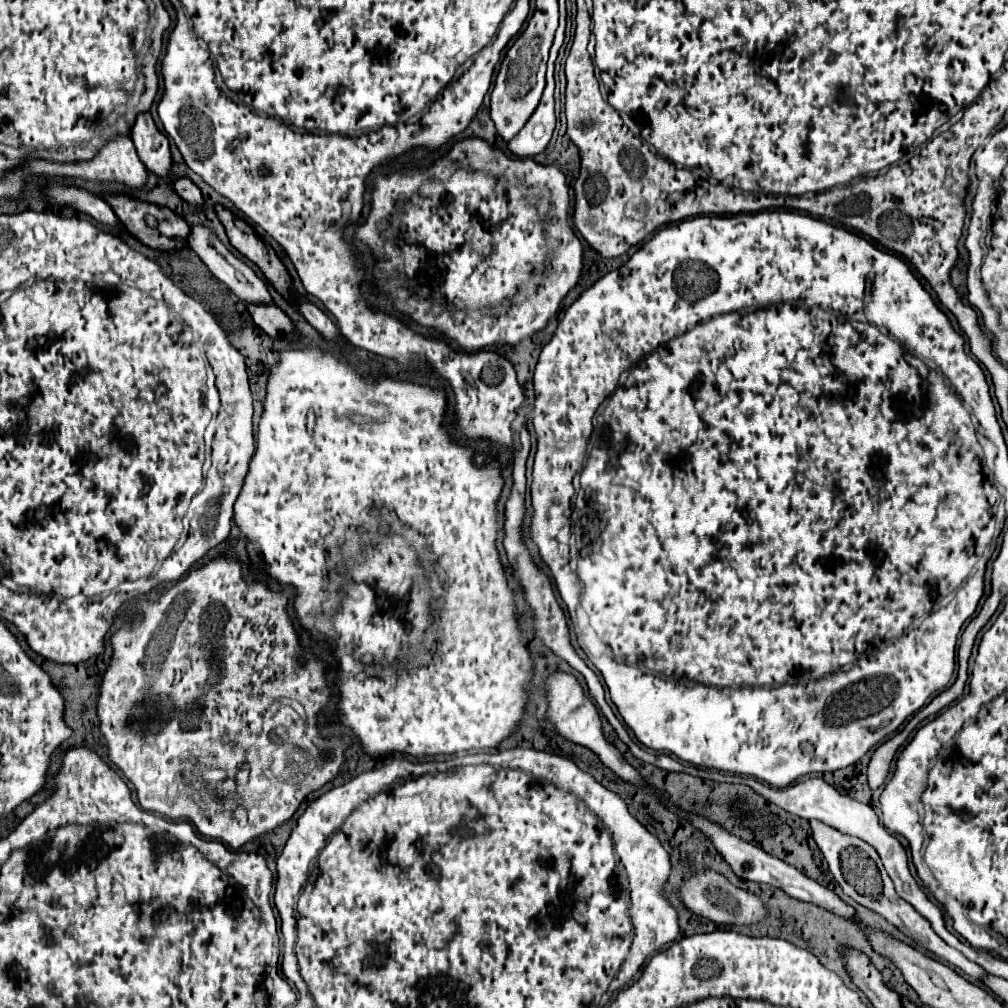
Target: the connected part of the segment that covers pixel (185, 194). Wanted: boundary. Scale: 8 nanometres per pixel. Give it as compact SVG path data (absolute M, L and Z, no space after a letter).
M175 178L175 180L173 180L173 190L175 190L185 202L189 202L189 204L195 204L195 206L203 204L203 196L201 196L199 188L197 188L189 178Z

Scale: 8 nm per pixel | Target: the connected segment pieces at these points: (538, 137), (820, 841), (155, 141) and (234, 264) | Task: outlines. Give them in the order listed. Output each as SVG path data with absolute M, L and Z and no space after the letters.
M559 48L551 50L551 60L547 64L547 86L543 92L543 98L529 118L529 122L519 130L519 134L509 142L509 150L519 158L531 158L535 154L541 154L553 134L555 128L555 112L553 112L553 60L557 56Z
M809 820L811 824L811 832L813 832L813 840L817 842L819 850L823 852L827 864L829 864L829 870L835 878L835 882L843 888L843 892L847 896L851 896L855 902L859 902L861 906L867 906L869 910L881 914L887 922L891 922L893 926L897 926L905 936L909 936L911 940L915 940L919 946L923 946L925 950L933 952L937 958L941 958L943 962L963 970L965 974L981 980L981 976L985 976L985 970L981 966L977 966L975 962L967 960L959 950L951 948L949 944L945 944L931 928L931 924L915 912L915 908L905 902L893 888L893 882L891 878L887 876L883 864L881 864L881 858L879 854L875 852L873 846L869 846L867 842L863 842L861 838L855 838L855 836L849 836L849 834L843 834L839 832L837 828L831 828L827 824L823 824L821 820Z
M141 112L135 118L135 124L129 132L141 162L147 166L149 172L155 172L161 178L169 178L171 182L171 152L169 140L157 130L149 112Z
M191 226L191 234L187 236L189 240L189 248L207 264L207 268L213 272L215 278L219 278L235 296L239 296L245 304L253 304L253 300L257 300L257 304L271 304L271 296L267 290L267 284L253 272L251 266L247 266L241 258L233 256L227 246L215 236L215 232L211 232L207 226Z

